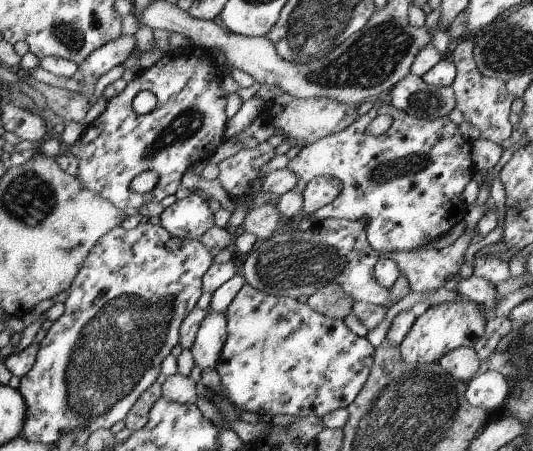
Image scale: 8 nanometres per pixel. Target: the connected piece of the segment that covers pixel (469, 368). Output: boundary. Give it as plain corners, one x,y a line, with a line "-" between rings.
460,346
446,352
438,363
448,375
454,376
460,382
468,382
478,370
479,360
473,347

